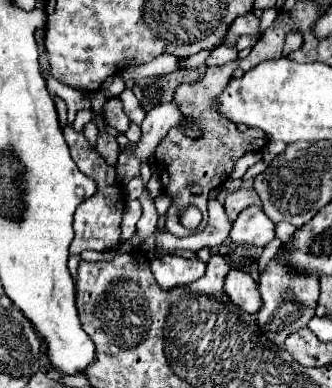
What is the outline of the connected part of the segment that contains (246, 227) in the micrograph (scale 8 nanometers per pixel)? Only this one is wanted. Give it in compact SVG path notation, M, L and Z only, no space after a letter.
M247 207L243 209L243 213L239 213L239 217L233 223L231 229L231 239L233 243L249 243L249 245L257 245L257 247L265 247L269 241L275 239L275 229L273 229L273 221L263 213L261 207Z

